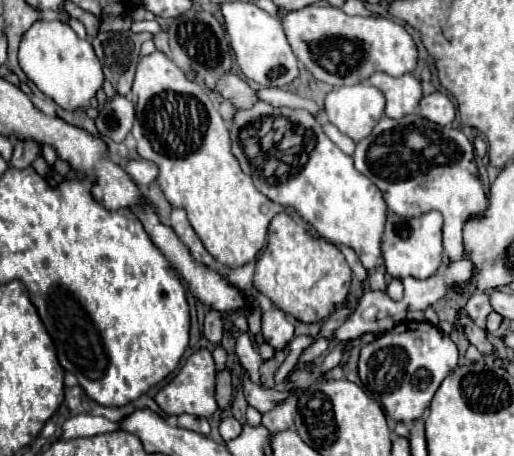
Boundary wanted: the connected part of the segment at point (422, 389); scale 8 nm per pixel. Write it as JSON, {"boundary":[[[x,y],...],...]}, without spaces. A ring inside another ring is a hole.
{"boundary":[[[425,321],[395,325],[383,337],[367,343],[359,357],[359,377],[367,391],[375,393],[387,415],[401,423],[417,421],[425,415],[441,381],[457,367],[457,347],[449,335]]]}

